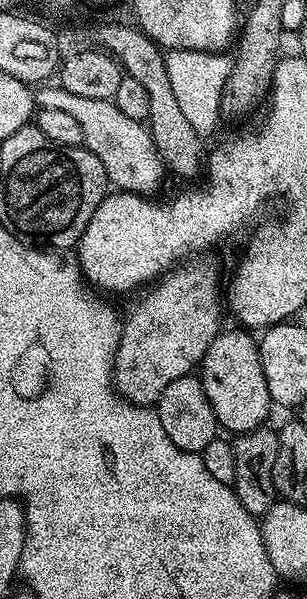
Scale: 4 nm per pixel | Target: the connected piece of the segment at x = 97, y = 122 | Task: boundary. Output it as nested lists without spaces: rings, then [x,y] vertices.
[[[41,86],[36,89],[35,92],[35,104],[38,109],[46,108],[47,110],[64,110],[70,118],[75,118],[75,122],[79,122],[79,126],[83,130],[83,145],[89,149],[91,154],[95,154],[99,158],[99,162],[103,162],[103,170],[109,175],[110,185],[114,189],[123,192],[136,192],[138,194],[149,194],[152,193],[152,188],[156,186],[161,180],[161,168],[163,172],[163,161],[161,155],[157,152],[157,147],[153,141],[153,136],[149,133],[148,127],[142,121],[136,120],[135,118],[127,118],[127,114],[123,114],[123,110],[119,110],[119,106],[115,106],[112,100],[100,100],[99,98],[82,98],[75,94],[71,94],[71,90],[62,88],[60,86],[54,86],[54,88],[45,88],[49,86]]]

